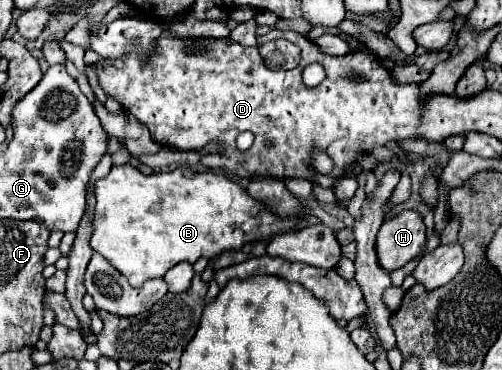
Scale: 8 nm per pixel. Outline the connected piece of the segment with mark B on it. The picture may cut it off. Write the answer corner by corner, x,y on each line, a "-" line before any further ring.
129,163
113,165
107,177
95,181
95,199
91,247
121,271
129,279
131,287
141,287
147,279
163,277
181,261
195,263
199,257
211,259
227,249
239,249
247,241
271,239
275,231
297,223
297,217
281,219
273,215
263,203
251,199
245,189
221,173
197,173
193,177
185,177
181,171
169,171
143,175

